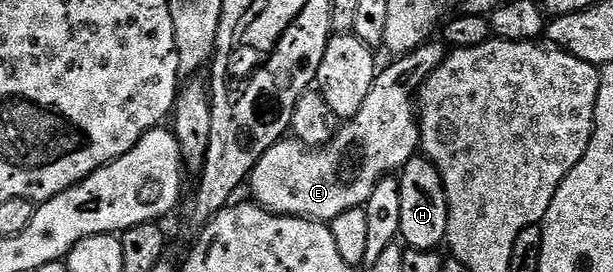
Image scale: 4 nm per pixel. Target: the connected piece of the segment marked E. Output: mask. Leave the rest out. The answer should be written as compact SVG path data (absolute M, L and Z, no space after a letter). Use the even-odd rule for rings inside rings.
M427 40L410 54L401 55L394 60L387 70L379 69L372 84L372 92L364 96L364 104L360 104L360 110L335 129L334 137L329 142L305 152L302 143L297 140L283 140L268 148L268 152L264 152L264 156L254 165L248 179L248 190L250 186L254 193L253 201L274 214L310 218L313 222L327 224L340 216L340 212L348 212L357 206L365 207L368 196L372 194L372 188L378 181L401 171L402 165L419 153L420 122L416 117L416 95L428 76L436 72L447 53L447 47L441 41Z

